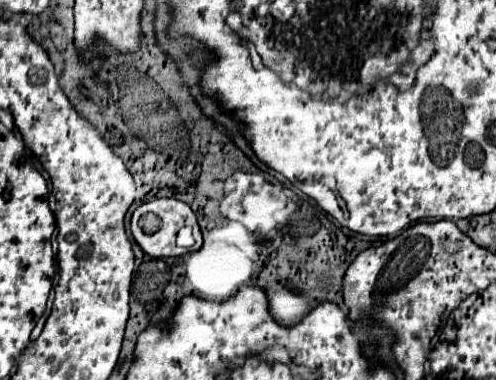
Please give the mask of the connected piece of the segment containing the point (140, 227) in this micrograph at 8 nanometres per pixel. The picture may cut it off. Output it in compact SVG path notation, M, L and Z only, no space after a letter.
M153 199L153 201L143 203L141 207L137 207L133 211L133 217L131 217L131 233L133 233L135 243L147 255L151 255L155 259L179 257L179 255L187 253L187 249L181 249L181 247L175 245L175 235L185 225L191 225L191 227L199 229L197 227L197 217L191 211L191 207L187 203L183 203L183 201L177 201L177 199Z

